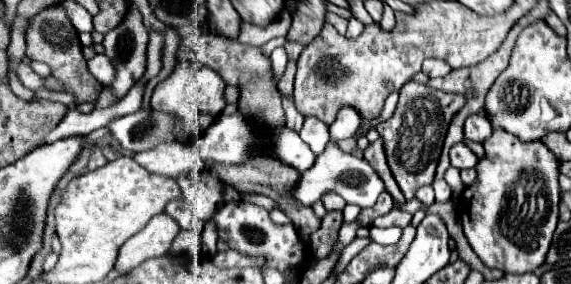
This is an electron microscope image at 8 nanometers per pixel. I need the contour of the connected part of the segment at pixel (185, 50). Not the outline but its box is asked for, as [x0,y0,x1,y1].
[177,23,285,125]

